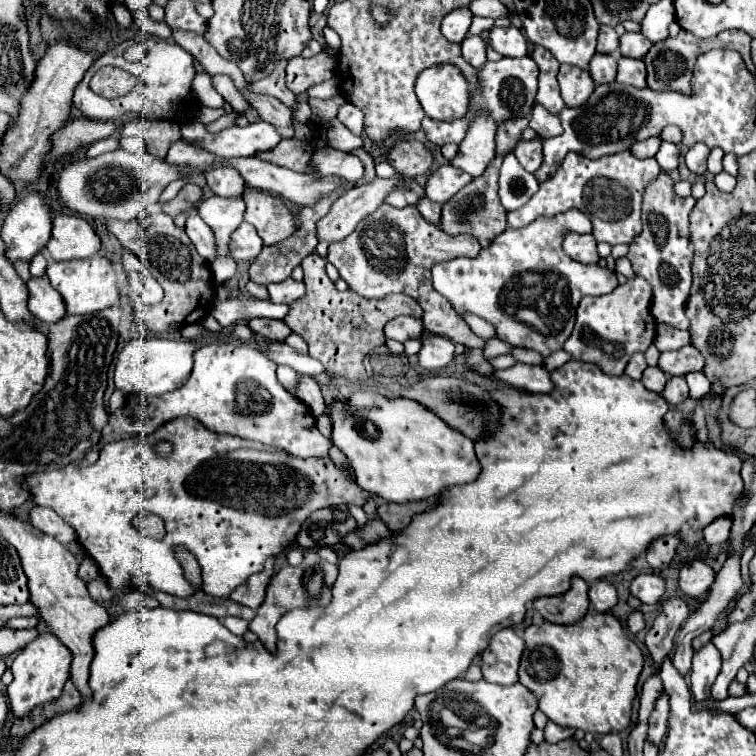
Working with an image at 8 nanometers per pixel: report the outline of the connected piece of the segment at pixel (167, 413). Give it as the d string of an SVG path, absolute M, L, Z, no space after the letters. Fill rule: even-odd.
M213 340L193 354L193 372L185 386L163 396L129 396L121 428L125 434L151 434L165 422L191 416L207 430L275 446L297 458L327 458L331 440L317 426L311 410L275 378L277 364L249 344Z

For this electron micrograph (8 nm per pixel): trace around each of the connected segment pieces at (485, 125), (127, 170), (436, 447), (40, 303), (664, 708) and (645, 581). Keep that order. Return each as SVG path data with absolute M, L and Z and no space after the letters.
M485 108L477 110L473 122L469 122L469 130L459 144L453 166L461 168L471 176L481 176L487 164L495 158L495 122L485 114Z
M121 148L97 158L85 158L69 164L59 178L59 194L65 204L89 218L117 218L133 220L147 212L149 204L155 204L171 180L181 178L179 166L171 166L147 152L127 154Z
M377 396L375 404L365 410L359 416L349 414L351 402L335 402L331 404L331 410L327 412L331 420L331 440L333 444L347 456L349 464L355 470L357 476L357 486L361 490L369 490L377 496L381 496L387 502L413 502L413 500L425 500L431 496L437 496L441 490L445 490L451 484L465 484L477 478L479 474L479 462L473 450L473 440L463 436L461 432L453 432L453 428L435 414L429 414L425 406L419 402L413 402L411 398L387 398L387 396Z
M47 276L31 278L29 288L29 312L43 324L53 324L65 314L65 302L61 294L51 286Z
M661 694L661 698L655 704L655 710L649 718L649 732L647 732L647 740L653 742L655 746L661 746L665 734L667 734L667 716L669 716L669 702L667 702L667 694Z
M639 574L631 582L631 594L643 604L657 604L665 592L665 582L657 574Z

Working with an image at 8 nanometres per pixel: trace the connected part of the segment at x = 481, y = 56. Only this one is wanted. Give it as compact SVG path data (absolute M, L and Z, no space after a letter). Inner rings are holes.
M467 36L461 42L461 56L475 68L481 68L485 64L485 40L481 36Z

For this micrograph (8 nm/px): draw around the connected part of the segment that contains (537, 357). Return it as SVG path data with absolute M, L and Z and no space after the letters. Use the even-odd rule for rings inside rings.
M515 347L510 353L518 362L543 365L543 356L534 350Z

